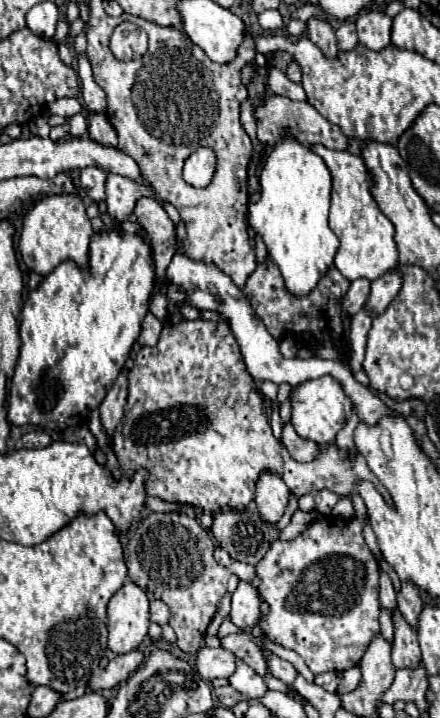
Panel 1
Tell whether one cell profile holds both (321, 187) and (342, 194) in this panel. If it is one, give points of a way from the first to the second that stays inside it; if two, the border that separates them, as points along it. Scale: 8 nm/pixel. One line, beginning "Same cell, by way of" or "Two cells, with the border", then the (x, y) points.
Two cells, with the border (311, 146), (311, 149), (325, 161), (325, 165), (329, 168), (332, 177), (328, 224), (331, 231), (339, 238), (339, 248), (334, 258), (333, 267)

